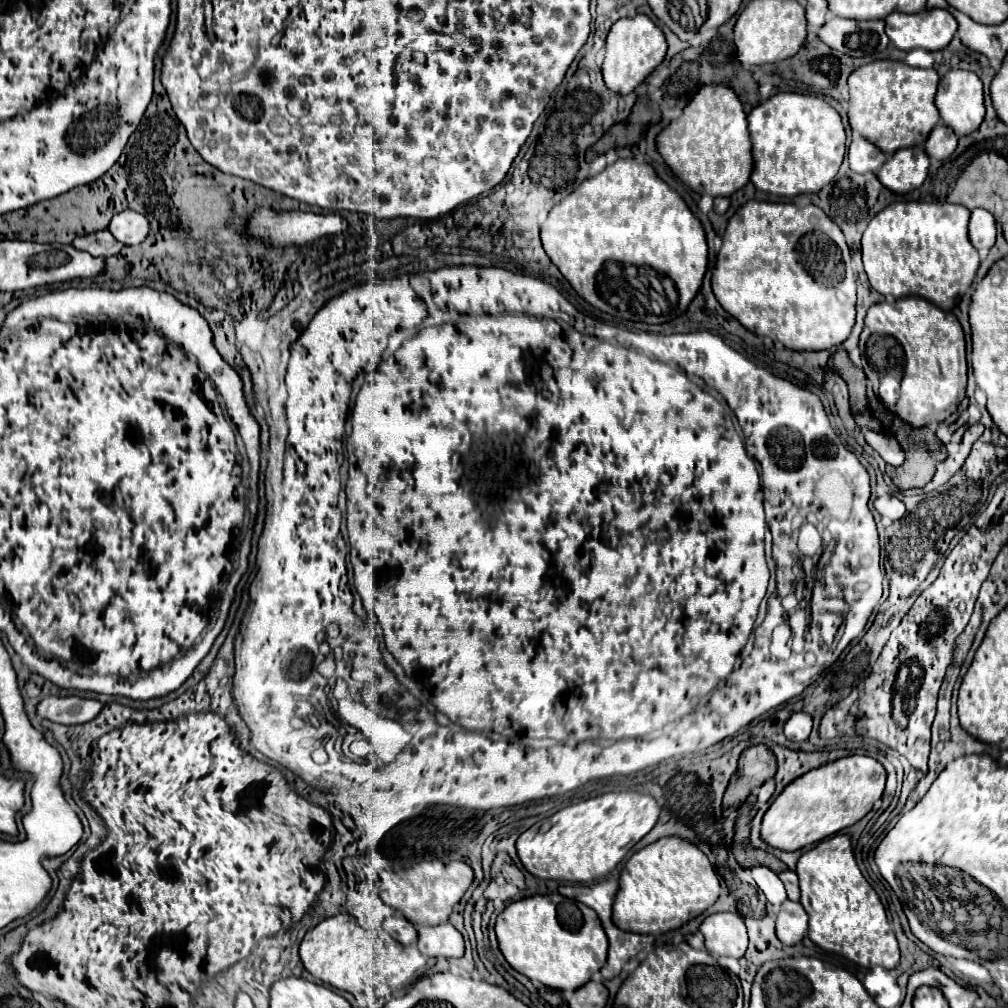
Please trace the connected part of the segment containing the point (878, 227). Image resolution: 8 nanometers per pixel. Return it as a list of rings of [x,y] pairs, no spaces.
[[[898,201],[880,211],[862,241],[862,261],[870,285],[882,295],[920,295],[940,309],[952,311],[980,265],[978,251],[968,241],[968,219],[966,207],[940,201]]]

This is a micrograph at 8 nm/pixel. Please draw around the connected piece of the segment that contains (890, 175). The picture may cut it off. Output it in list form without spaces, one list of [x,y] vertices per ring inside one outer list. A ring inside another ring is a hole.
[[[924,147],[898,149],[894,157],[880,167],[878,179],[894,193],[908,193],[924,183],[928,177],[928,167],[930,159]]]

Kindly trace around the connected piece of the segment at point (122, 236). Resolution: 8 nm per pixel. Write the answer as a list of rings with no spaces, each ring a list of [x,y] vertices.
[[[126,209],[112,217],[108,229],[124,245],[140,245],[150,233],[150,223],[142,213]]]

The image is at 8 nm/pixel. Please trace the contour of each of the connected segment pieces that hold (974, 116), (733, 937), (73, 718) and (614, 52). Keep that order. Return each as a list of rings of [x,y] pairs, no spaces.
[[[948,71],[938,85],[936,107],[942,121],[958,135],[968,135],[984,121],[982,81],[970,71]]]
[[[714,913],[702,921],[700,931],[706,939],[706,949],[716,957],[728,955],[740,959],[748,949],[746,925],[738,913]]]
[[[78,695],[46,697],[38,705],[38,715],[62,725],[80,725],[96,719],[104,705],[106,703],[98,699],[84,699]]]
[[[640,13],[632,19],[616,21],[606,39],[606,59],[602,65],[606,87],[618,95],[632,93],[662,63],[666,49],[666,37],[650,17]]]

